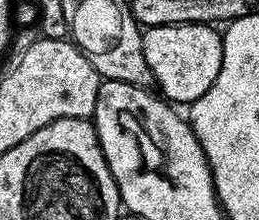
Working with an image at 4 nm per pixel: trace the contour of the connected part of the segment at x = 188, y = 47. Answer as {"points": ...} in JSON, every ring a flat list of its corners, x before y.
{"points":[[164,25,154,29,146,29,141,34,144,43,143,55,147,59,147,67,153,68,153,80,158,89,169,89,173,97,192,99,203,95,209,83,215,79,217,66,223,63,222,34,212,25]]}

